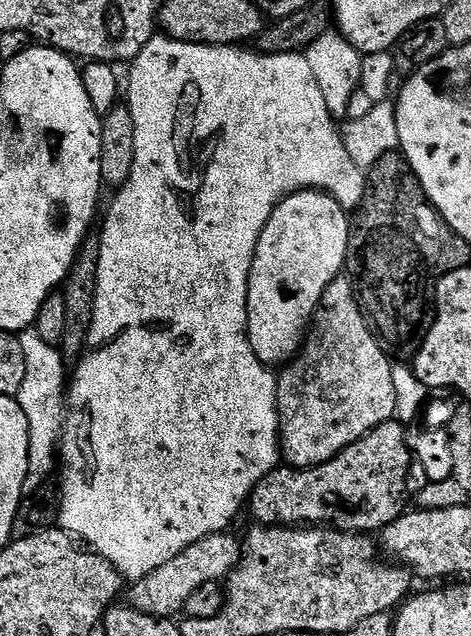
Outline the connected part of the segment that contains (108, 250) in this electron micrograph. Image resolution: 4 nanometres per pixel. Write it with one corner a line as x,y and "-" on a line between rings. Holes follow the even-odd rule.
165,34
151,35
144,44
133,57
130,85
124,88
124,100
126,98
136,126
136,160
128,183
117,189
115,196
118,197
111,202
100,231
102,245
98,255
94,317
86,336
84,355
77,361
79,368
70,384
70,413
62,432
62,488
58,505
58,524
62,531
85,542
131,581
152,574
152,570
164,566
164,562
172,562
172,558
192,546
192,542
214,532
227,531
238,511
241,508
243,511
254,488
279,467
278,381
275,373
256,358
246,336
246,287
250,281
250,267
260,234
278,205
279,197
317,190
330,193
341,208
355,210
366,199
368,187
367,173
348,158
339,125
334,125
336,118
322,100
322,90
305,55
289,52
268,56
257,50
245,52
247,49
242,46
189,44
-
274,191
278,191
279,197
270,196

